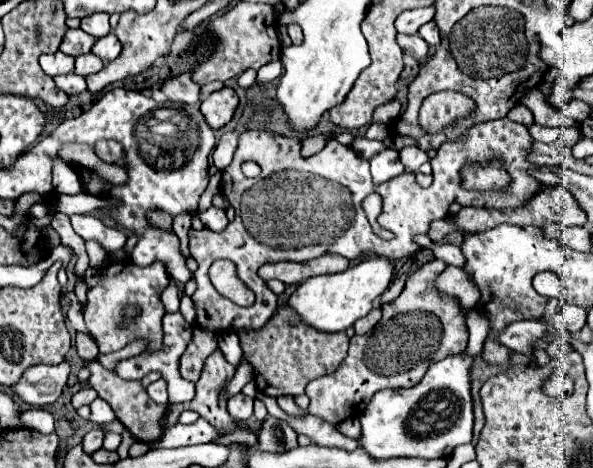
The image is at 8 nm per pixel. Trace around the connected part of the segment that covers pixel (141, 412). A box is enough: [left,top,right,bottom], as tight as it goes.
[85,362,165,442]

